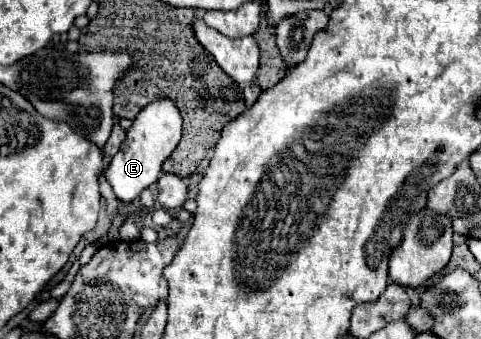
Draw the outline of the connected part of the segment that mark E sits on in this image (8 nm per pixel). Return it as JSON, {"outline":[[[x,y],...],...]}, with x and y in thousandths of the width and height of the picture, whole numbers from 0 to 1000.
{"outline":[[[324,295],[308,307],[304,319],[291,324],[283,342],[274,378],[262,395],[262,413],[254,419],[249,448],[233,466],[225,501],[220,501],[220,531],[229,537],[241,584],[249,596],[279,596],[295,560],[316,549],[333,507],[341,472],[362,448],[378,407],[378,342],[374,324],[362,313],[358,295]]]}

